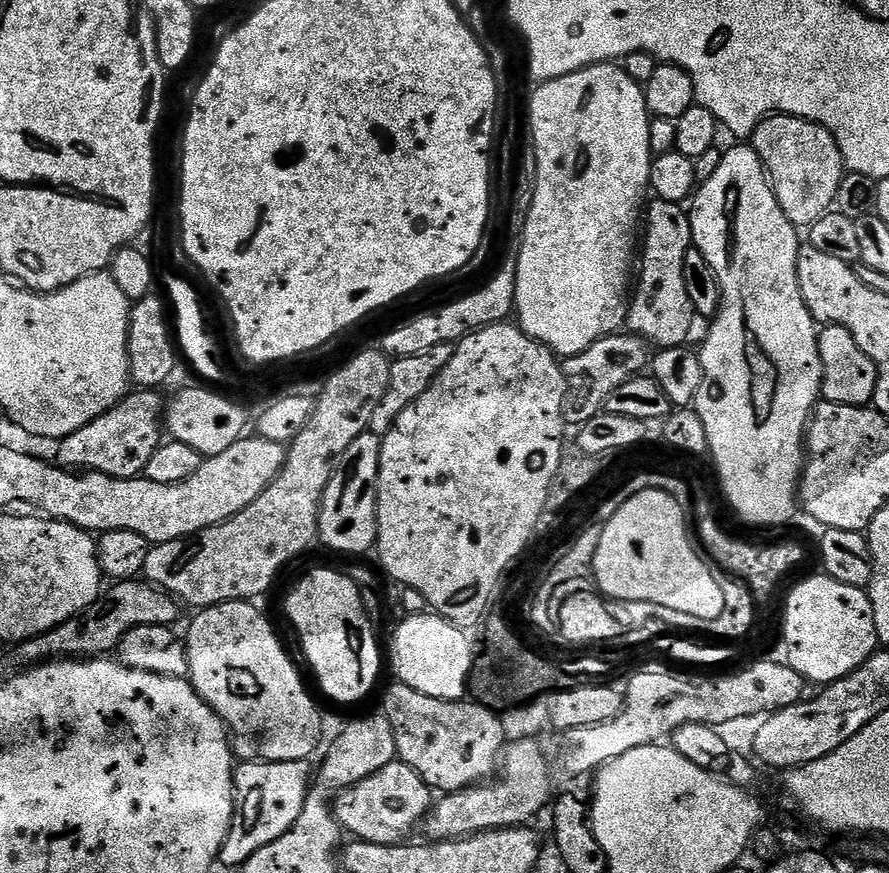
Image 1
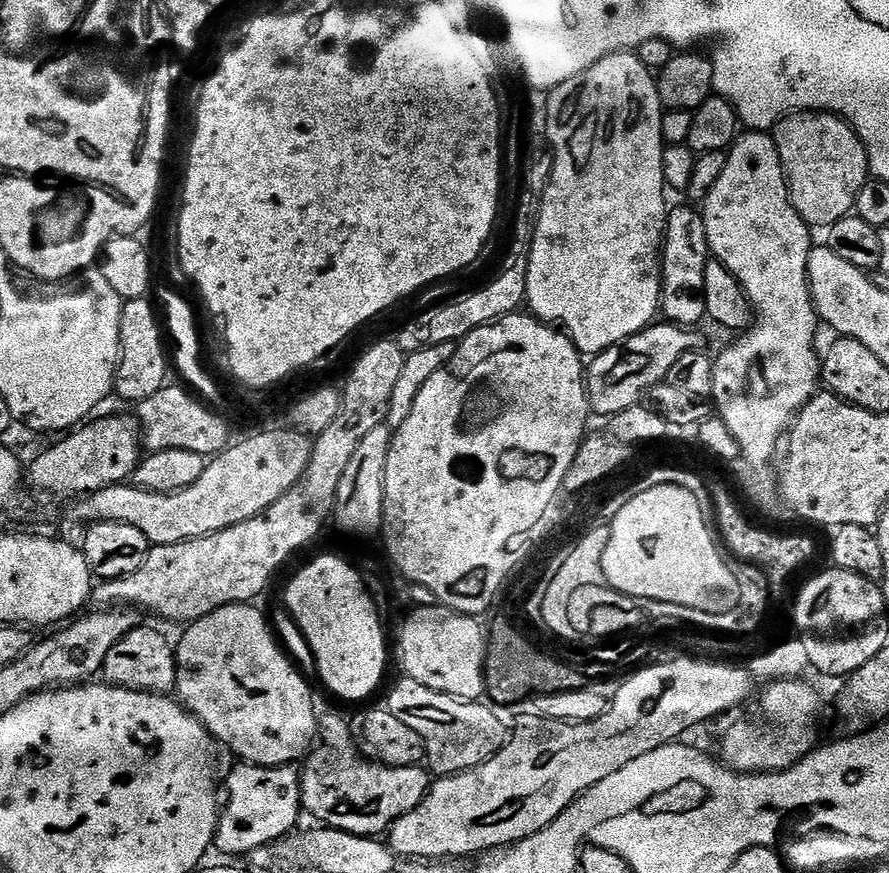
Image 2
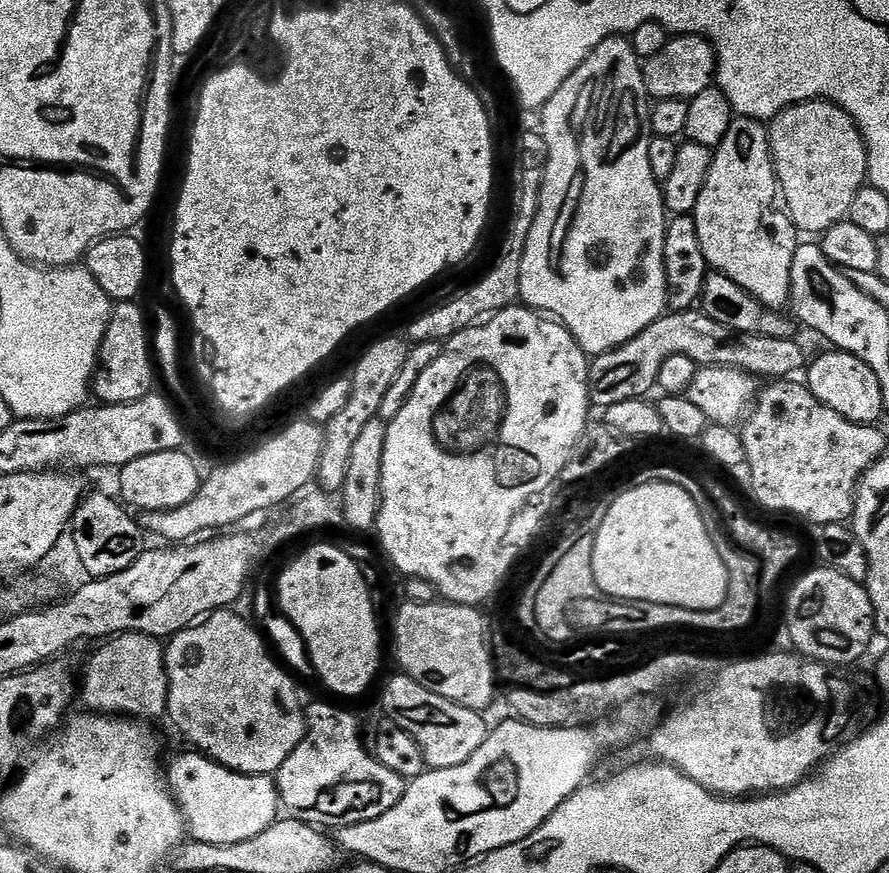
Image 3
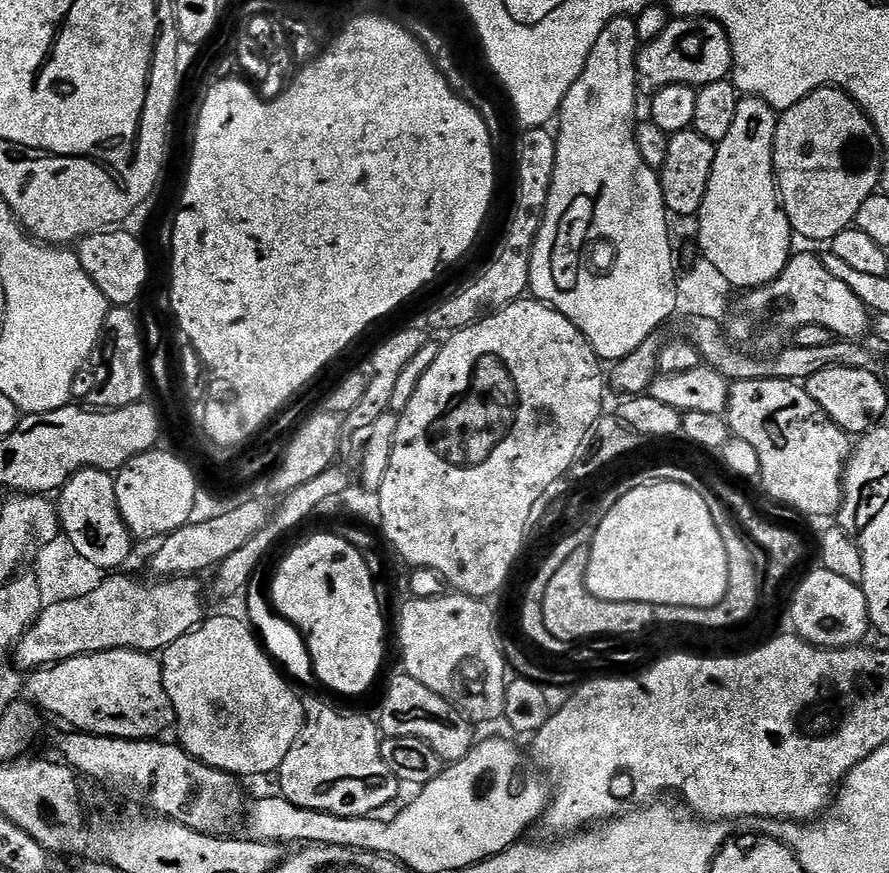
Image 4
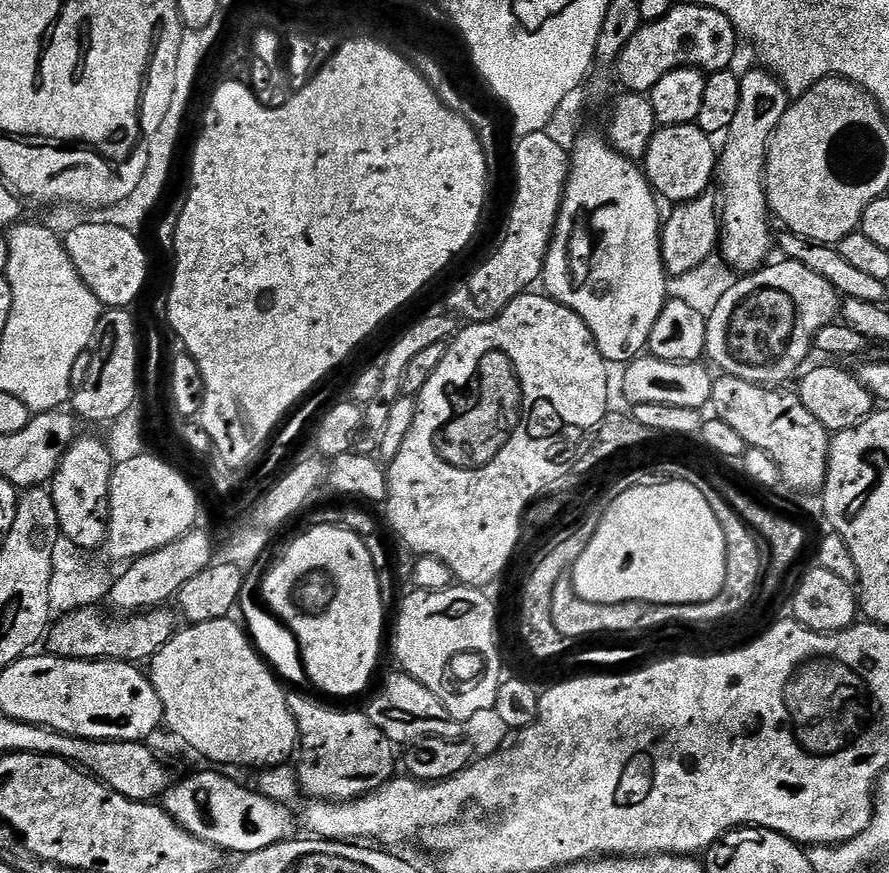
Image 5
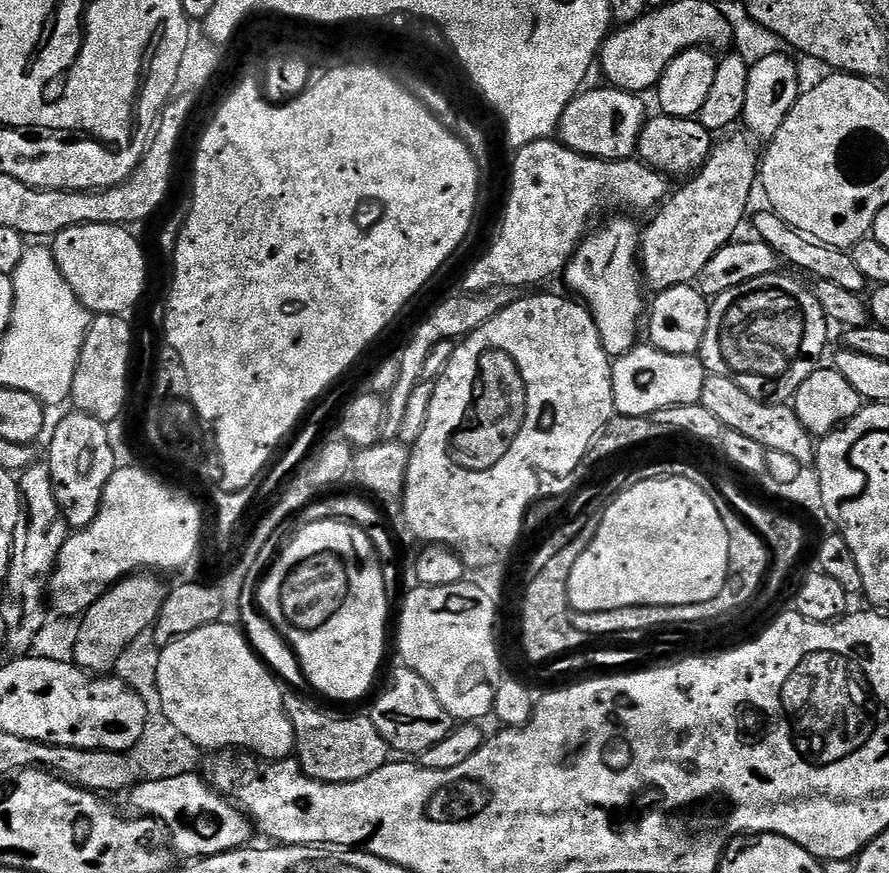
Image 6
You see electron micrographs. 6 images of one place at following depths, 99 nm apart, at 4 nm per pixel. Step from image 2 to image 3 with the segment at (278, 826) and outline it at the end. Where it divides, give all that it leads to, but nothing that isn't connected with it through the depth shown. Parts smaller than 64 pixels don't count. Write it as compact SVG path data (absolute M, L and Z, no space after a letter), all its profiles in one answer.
M195 750L187 751L174 757L169 764L167 761L166 779L180 811L184 814L186 828L192 840L210 842L214 846L234 846L234 842L246 842L246 838L262 834L262 830L269 828L281 815L280 791L272 776L247 776L241 772L232 772Z

